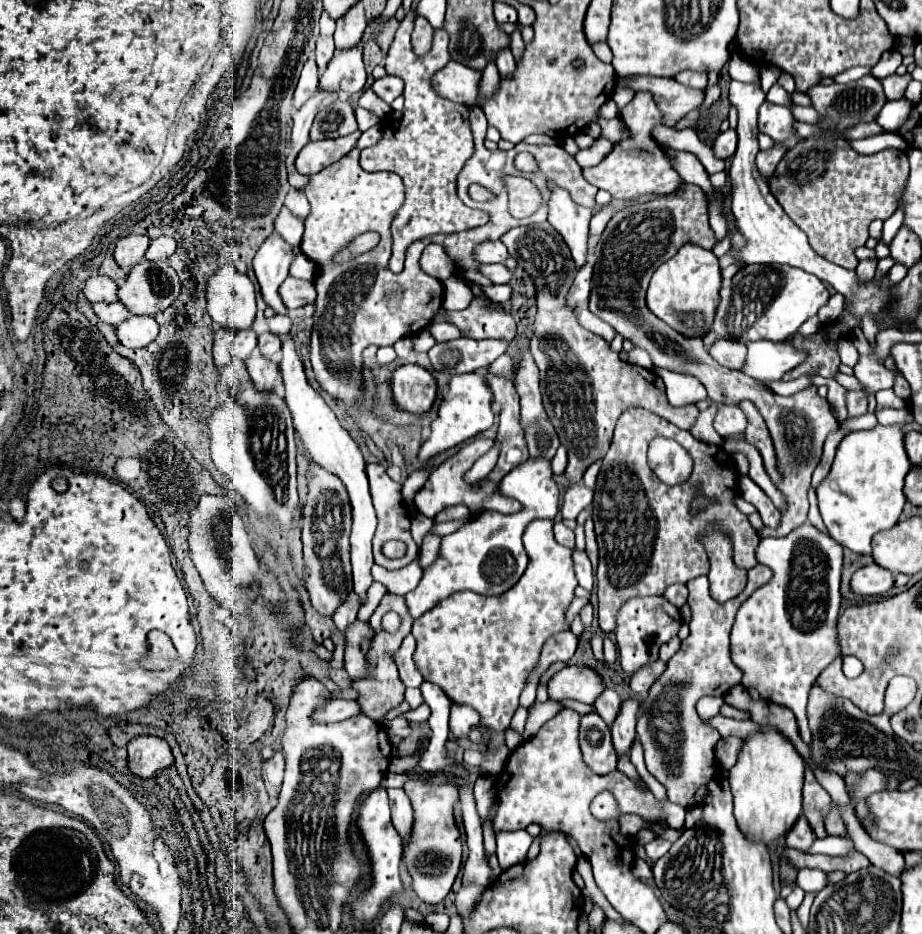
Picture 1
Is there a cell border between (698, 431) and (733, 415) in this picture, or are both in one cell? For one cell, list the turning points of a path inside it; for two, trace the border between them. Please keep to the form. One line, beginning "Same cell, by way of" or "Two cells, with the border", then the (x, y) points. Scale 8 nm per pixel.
Two cells, with the border (718, 405), (719, 410), (717, 410), (717, 416), (715, 416), (714, 427), (715, 430), (725, 439)

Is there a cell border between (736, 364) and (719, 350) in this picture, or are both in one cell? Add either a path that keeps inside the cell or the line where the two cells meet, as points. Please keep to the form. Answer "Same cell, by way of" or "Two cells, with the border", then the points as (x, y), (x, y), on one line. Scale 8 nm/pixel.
Same cell, by way of (729, 354)

